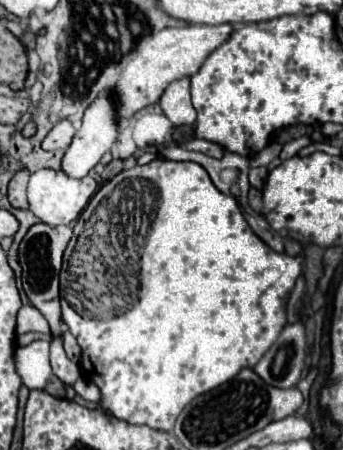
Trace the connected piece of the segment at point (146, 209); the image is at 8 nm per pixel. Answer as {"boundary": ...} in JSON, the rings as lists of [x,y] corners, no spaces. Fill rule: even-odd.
{"boundary":[[[156,158],[144,166],[134,166],[130,170],[122,170],[112,180],[104,182],[96,194],[90,198],[86,208],[82,210],[76,226],[74,238],[70,240],[64,262],[62,262],[62,320],[68,330],[76,336],[82,348],[80,366],[84,374],[98,384],[102,390],[102,408],[112,412],[116,418],[134,424],[146,424],[154,430],[172,430],[182,408],[192,402],[196,396],[228,382],[242,368],[254,366],[258,358],[274,344],[274,338],[286,326],[286,300],[294,288],[296,278],[302,274],[302,258],[278,254],[270,246],[266,246],[244,220],[236,198],[222,194],[210,180],[208,172],[196,162],[172,162],[164,158]]]}

